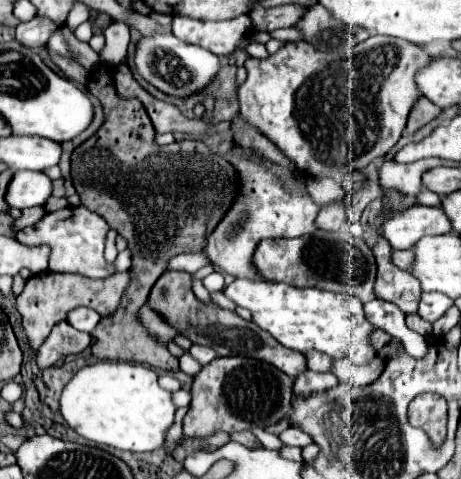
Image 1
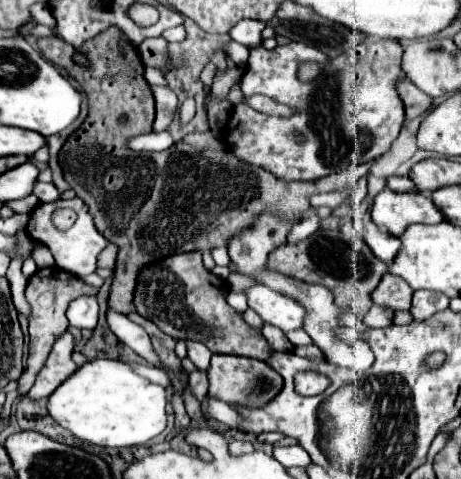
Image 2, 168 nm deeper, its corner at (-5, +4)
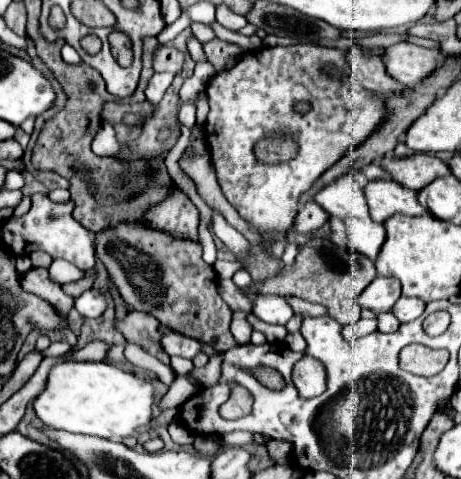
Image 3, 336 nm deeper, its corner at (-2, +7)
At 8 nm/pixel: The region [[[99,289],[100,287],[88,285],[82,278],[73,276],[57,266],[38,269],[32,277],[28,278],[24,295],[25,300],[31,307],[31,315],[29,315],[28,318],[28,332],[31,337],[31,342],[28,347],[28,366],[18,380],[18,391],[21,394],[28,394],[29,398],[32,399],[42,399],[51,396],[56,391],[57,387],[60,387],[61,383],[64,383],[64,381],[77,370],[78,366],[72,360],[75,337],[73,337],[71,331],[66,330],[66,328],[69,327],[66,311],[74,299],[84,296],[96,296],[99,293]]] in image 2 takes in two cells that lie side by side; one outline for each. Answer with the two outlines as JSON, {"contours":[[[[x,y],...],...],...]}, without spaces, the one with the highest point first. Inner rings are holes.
{"contours":[[[[46,267],[38,269],[36,273],[28,278],[28,284],[25,289],[25,300],[31,307],[31,315],[29,315],[28,332],[31,342],[28,347],[28,366],[21,378],[19,378],[18,391],[21,394],[28,394],[35,382],[38,371],[43,367],[47,356],[53,348],[55,340],[61,334],[64,334],[66,328],[69,327],[66,311],[68,306],[74,299],[84,296],[96,296],[100,287],[88,285],[80,277],[71,275],[69,272],[60,269],[60,267]]],[[[69,330],[55,340],[43,367],[38,371],[29,398],[42,399],[51,396],[78,368],[72,360],[75,337]]]]}

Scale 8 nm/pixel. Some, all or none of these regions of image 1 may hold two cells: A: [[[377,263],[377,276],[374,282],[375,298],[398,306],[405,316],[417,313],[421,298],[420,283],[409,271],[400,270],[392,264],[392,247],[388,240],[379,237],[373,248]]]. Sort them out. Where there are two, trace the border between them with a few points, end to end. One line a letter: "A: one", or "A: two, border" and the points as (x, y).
A: one

